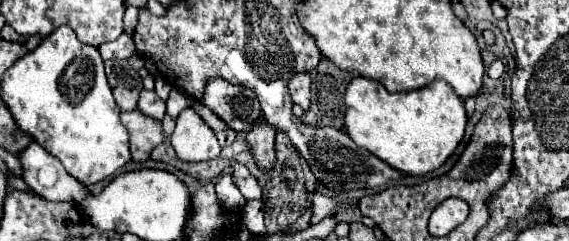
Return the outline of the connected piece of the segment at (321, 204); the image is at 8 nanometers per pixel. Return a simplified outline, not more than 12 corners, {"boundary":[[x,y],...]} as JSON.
{"boundary":[[313,196],[311,224],[335,214],[337,202],[323,196]]}

